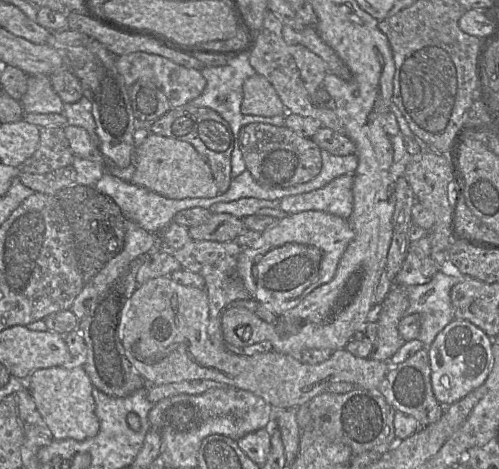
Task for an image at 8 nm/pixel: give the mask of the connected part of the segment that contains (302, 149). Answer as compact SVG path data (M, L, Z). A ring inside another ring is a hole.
M250 123L241 128L239 148L247 170L254 180L268 189L284 189L312 180L322 167L321 149L312 140L298 135L286 126Z

